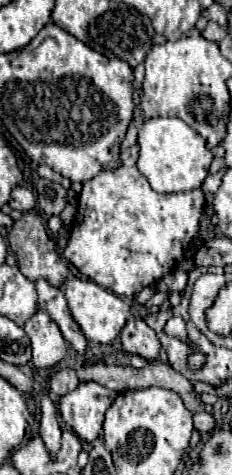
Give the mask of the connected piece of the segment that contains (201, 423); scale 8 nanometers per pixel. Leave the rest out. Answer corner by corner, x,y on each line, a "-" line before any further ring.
196,413
196,415
194,415
194,427
196,427
200,433
208,433
208,431
212,431
212,429
216,427
216,421
214,421
214,417
208,415
208,413

